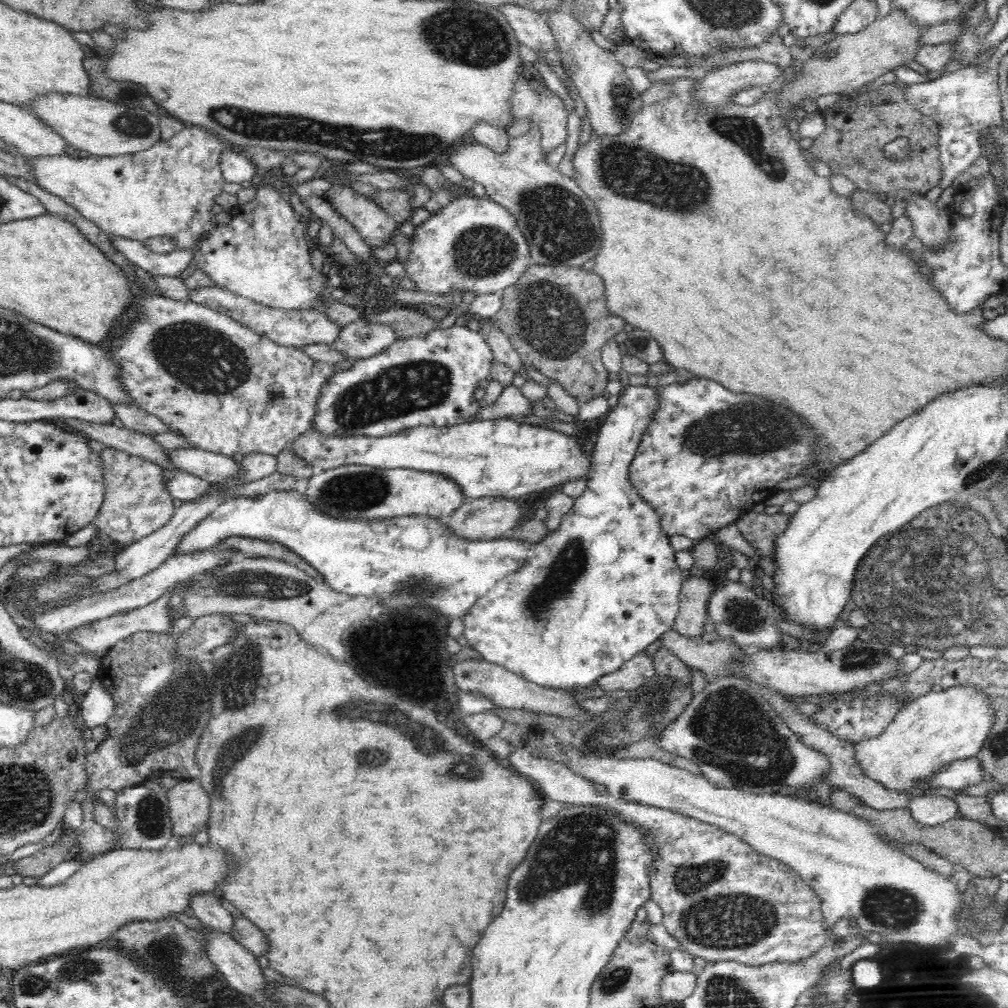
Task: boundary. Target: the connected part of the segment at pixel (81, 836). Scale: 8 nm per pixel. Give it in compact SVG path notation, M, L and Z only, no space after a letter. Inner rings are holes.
M87 798L81 804L84 811L83 824L75 830L77 849L89 853L92 857L115 851L118 848L116 835L96 822L94 809L97 803L98 801Z

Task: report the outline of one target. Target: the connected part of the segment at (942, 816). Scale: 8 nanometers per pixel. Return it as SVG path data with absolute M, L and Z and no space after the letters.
M941 795L912 797L907 807L914 820L930 827L945 824L960 816L956 801Z

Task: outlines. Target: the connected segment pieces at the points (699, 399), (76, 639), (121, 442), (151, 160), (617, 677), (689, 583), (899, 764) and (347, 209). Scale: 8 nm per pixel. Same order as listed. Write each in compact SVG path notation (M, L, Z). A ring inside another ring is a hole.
M690 376L670 386L658 386L656 395L659 409L630 463L629 482L657 512L662 529L669 535L680 534L696 542L714 537L717 530L730 526L738 517L763 505L769 496L782 491L780 483L809 469L814 432L798 416L778 408L778 404L770 404L770 400L762 400L762 396L732 392L717 381Z
M168 589L158 600L154 600L154 602L146 606L141 606L125 614L112 615L107 618L102 618L102 620L90 622L88 626L82 626L72 632L72 641L82 647L82 650L86 650L98 657L103 657L115 644L128 638L128 636L135 632L155 632L159 637L162 637L164 632L170 630L170 624L172 624L173 621L173 617L168 610L168 603L170 602L171 596L172 589Z
M76 418L52 419L50 422L62 423L62 427L73 428L81 432L88 440L97 440L107 447L128 452L134 456L159 464L162 469L172 469L168 455L164 455L164 448L152 441L150 436L127 429L116 427L106 422L88 422Z
M196 125L186 126L181 132L167 140L157 142L153 147L133 155L98 156L73 158L70 154L54 156L24 156L13 145L6 143L4 151L20 156L29 166L32 182L48 193L52 193L73 206L80 214L98 225L104 232L122 236L124 239L148 240L153 236L171 236L178 250L190 247L208 238L217 228L210 212L214 198L222 192L225 180L221 169L221 154L227 150L227 143L208 129Z
M646 653L634 656L632 660L626 661L621 669L616 672L602 676L598 679L599 692L610 692L616 690L635 691L639 686L646 684L655 676L652 657Z
M692 575L682 580L679 594L679 614L673 626L680 635L687 636L687 638L697 638L703 634L702 626L706 624L706 619L709 617L706 610L708 608L708 598L710 598L713 588L714 582L708 578Z
M974 682L956 684L941 691L928 691L908 703L883 731L873 739L859 741L856 745L856 758L862 765L866 776L881 782L893 791L922 786L929 775L936 774L942 767L954 760L969 759L977 756L984 746L984 741L995 723L995 710L991 708L988 695Z
M332 184L324 197L358 229L364 242L370 246L383 247L397 232L397 222L385 209L347 184Z

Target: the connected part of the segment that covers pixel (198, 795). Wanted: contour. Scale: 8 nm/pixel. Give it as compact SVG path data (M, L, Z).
M180 779L165 793L169 800L173 836L184 840L187 836L194 837L207 829L210 797L199 779Z

